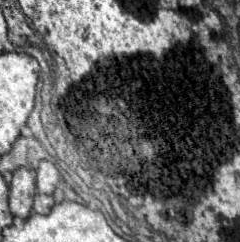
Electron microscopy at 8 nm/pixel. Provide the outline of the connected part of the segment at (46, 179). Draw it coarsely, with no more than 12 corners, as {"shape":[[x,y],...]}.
{"shape":[[43,160],[35,172],[37,192],[53,194],[61,172]]}

